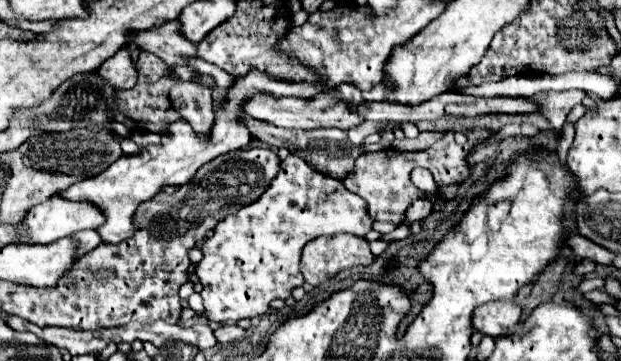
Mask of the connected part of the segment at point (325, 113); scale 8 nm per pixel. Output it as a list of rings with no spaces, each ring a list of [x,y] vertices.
[[[341,84],[333,92],[319,94],[311,104],[307,104],[307,100],[295,100],[295,98],[267,100],[267,96],[259,96],[259,100],[251,100],[251,104],[247,104],[247,112],[251,112],[251,116],[255,116],[259,120],[271,122],[281,128],[301,128],[301,130],[339,128],[348,130],[358,124],[357,115],[351,113],[348,106],[359,106],[361,102],[365,102],[365,100],[357,88],[351,88],[349,84]]]

